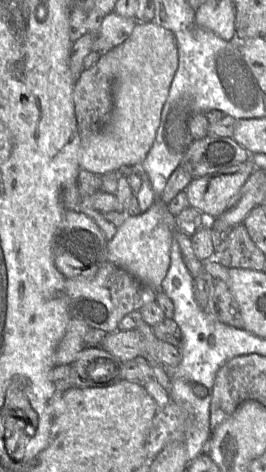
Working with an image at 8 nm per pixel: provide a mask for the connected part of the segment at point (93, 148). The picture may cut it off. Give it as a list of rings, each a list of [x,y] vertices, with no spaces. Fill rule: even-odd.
[[[154,22],[137,23],[131,35],[106,54],[112,80],[113,108],[103,128],[81,140],[80,167],[98,175],[117,172],[125,166],[142,164],[155,140],[161,112],[178,68],[178,48],[174,34]]]

